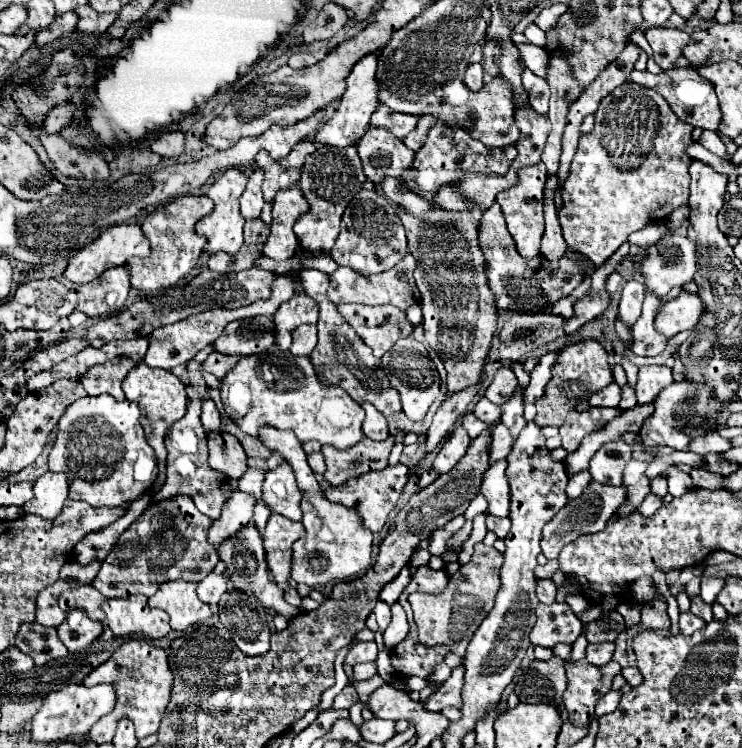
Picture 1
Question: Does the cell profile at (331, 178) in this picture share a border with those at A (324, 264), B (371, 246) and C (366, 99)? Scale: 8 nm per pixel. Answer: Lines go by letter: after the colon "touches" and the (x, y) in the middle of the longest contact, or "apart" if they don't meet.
A: touches (315, 255)
B: touches (341, 218)
C: touches (336, 146)

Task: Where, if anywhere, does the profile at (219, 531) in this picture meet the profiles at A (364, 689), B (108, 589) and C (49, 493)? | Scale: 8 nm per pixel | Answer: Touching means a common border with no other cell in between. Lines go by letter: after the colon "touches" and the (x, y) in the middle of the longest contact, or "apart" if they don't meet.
A: apart
B: touches (208, 540)
C: apart

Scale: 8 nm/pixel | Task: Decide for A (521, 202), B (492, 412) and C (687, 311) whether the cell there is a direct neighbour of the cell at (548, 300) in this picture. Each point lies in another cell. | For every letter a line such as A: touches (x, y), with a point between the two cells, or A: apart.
A: touches (511, 235)
B: apart
C: apart

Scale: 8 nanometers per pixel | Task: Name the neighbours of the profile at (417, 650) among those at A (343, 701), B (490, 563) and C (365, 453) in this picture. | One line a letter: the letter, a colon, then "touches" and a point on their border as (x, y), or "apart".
A: apart
B: touches (433, 646)
C: apart

